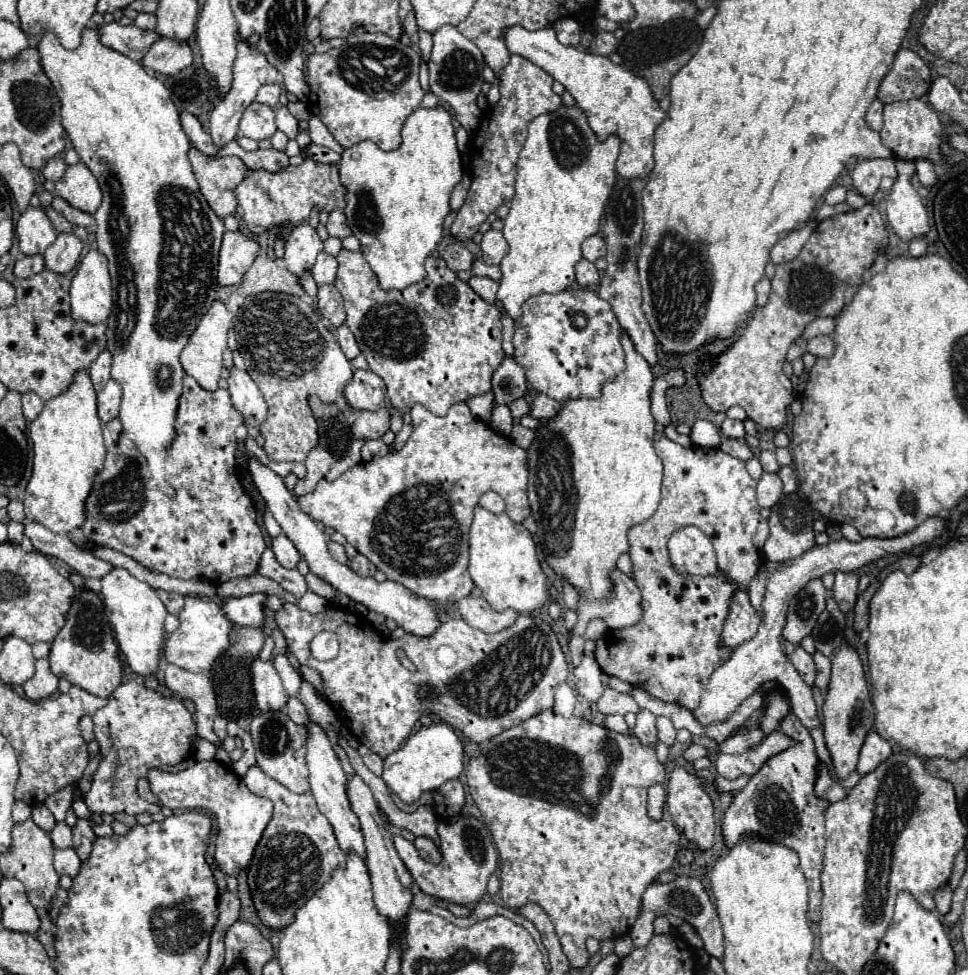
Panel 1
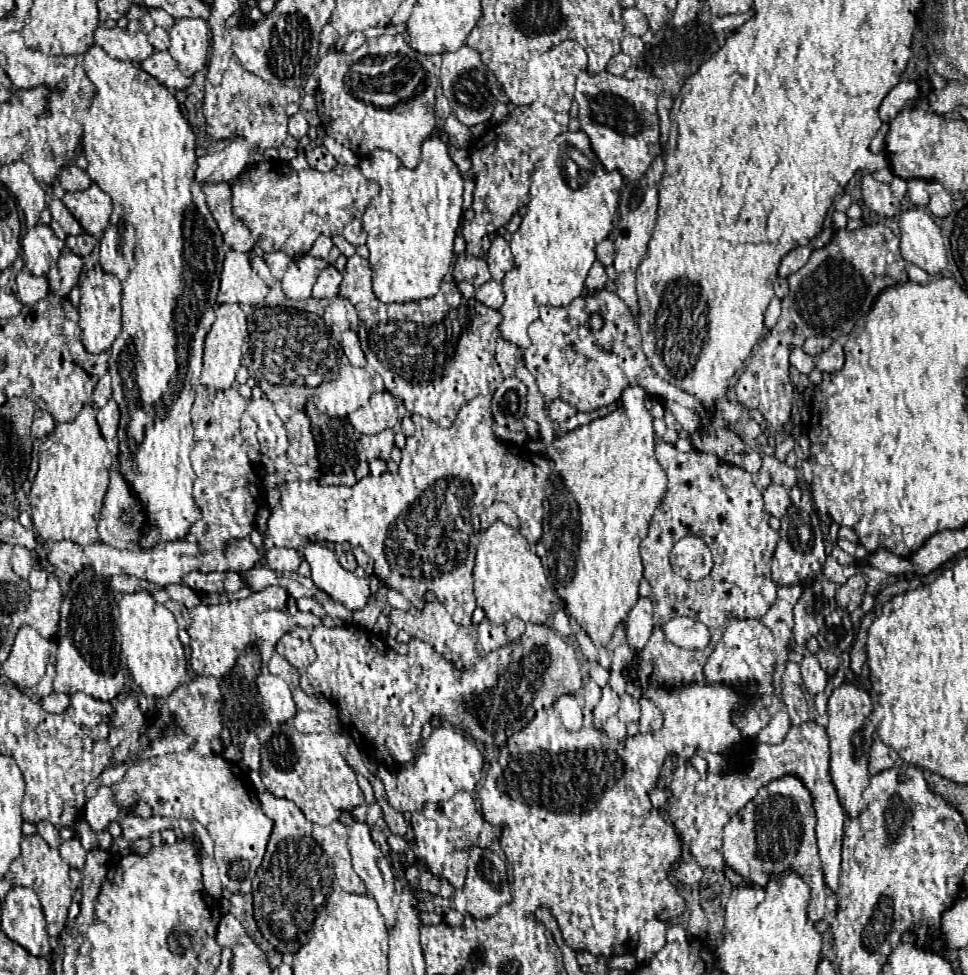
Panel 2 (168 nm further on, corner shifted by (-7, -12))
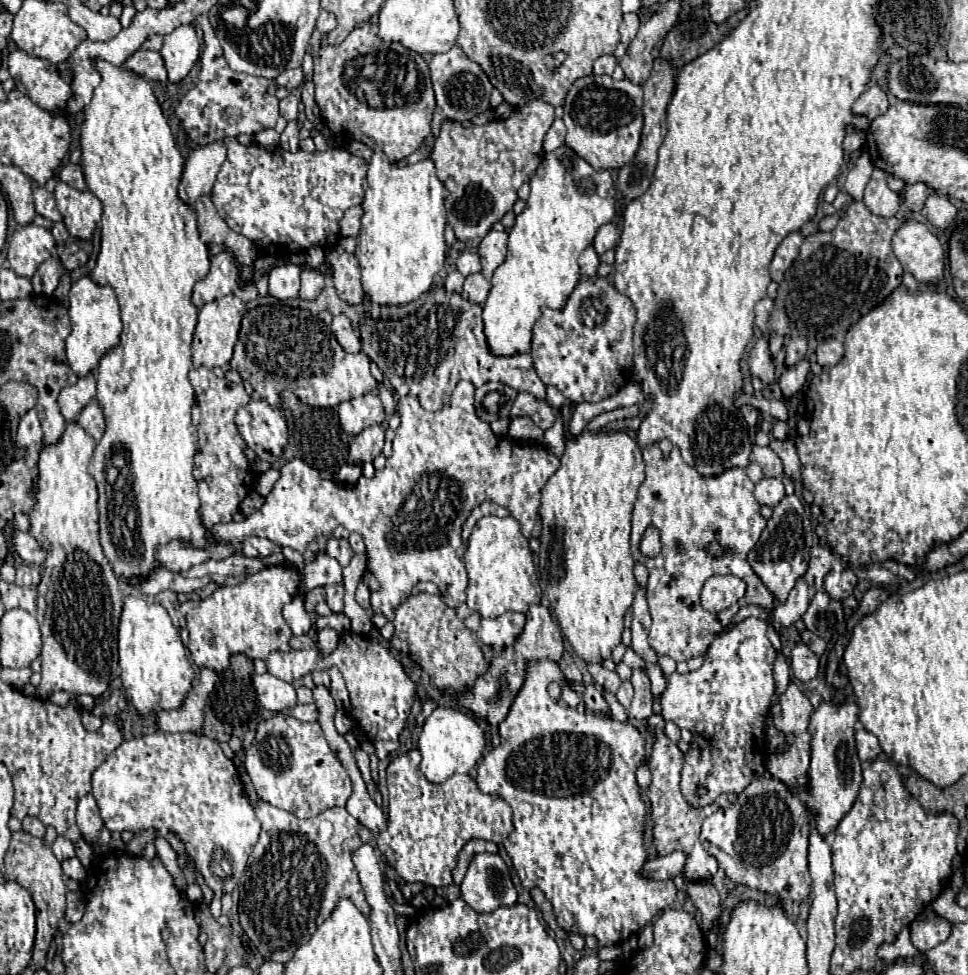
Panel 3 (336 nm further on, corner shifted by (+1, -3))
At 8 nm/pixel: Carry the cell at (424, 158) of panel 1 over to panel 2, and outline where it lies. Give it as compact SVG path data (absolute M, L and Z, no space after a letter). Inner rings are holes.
M440 136L426 138L422 144L422 162L416 168L406 168L386 150L370 152L358 166L364 178L380 186L378 196L362 214L374 294L384 304L402 304L434 296L452 266L454 236L464 210L464 180L450 158L448 142Z

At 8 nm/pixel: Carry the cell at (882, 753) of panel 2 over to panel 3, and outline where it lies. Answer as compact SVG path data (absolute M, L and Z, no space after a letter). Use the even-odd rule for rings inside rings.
M860 725L856 729L856 753L858 753L860 761L872 761L882 753L878 739L872 733L868 733L866 729L862 729Z

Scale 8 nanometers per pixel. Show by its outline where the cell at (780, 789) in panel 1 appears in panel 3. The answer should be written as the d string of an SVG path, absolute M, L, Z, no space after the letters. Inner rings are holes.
M754 779L736 799L730 809L716 811L710 815L700 833L702 847L714 855L724 867L730 881L736 885L746 885L756 891L764 891L768 895L778 895L782 901L800 903L810 893L810 873L808 873L808 835L810 835L810 813L804 803L792 795L792 791L776 779Z

